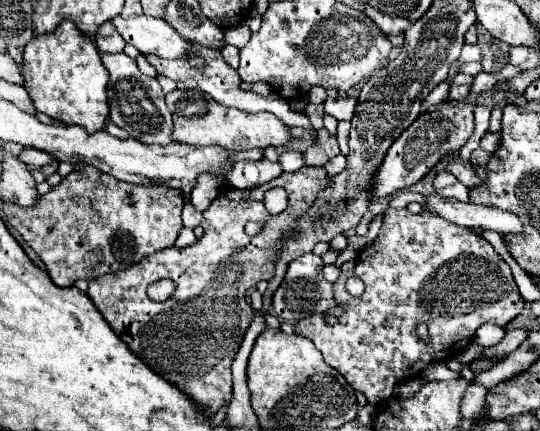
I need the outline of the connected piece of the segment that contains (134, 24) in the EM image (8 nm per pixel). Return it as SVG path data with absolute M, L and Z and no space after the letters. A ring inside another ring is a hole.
M115 16L113 24L125 42L133 44L141 54L153 54L159 58L191 58L191 66L203 70L203 60L193 56L191 42L161 18Z

